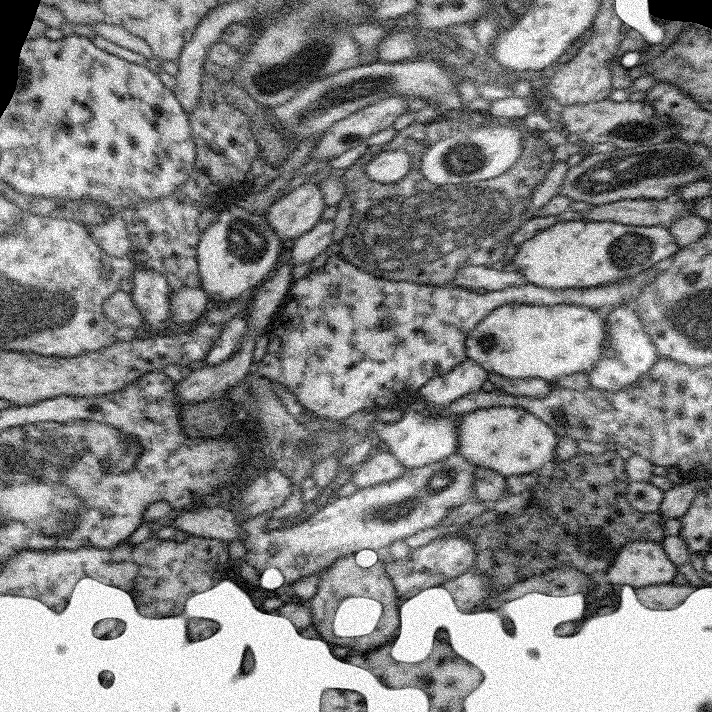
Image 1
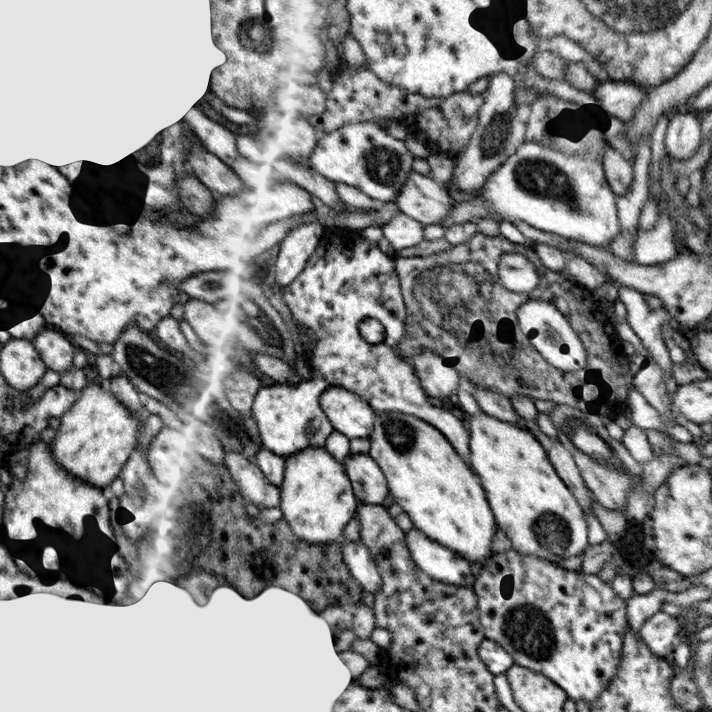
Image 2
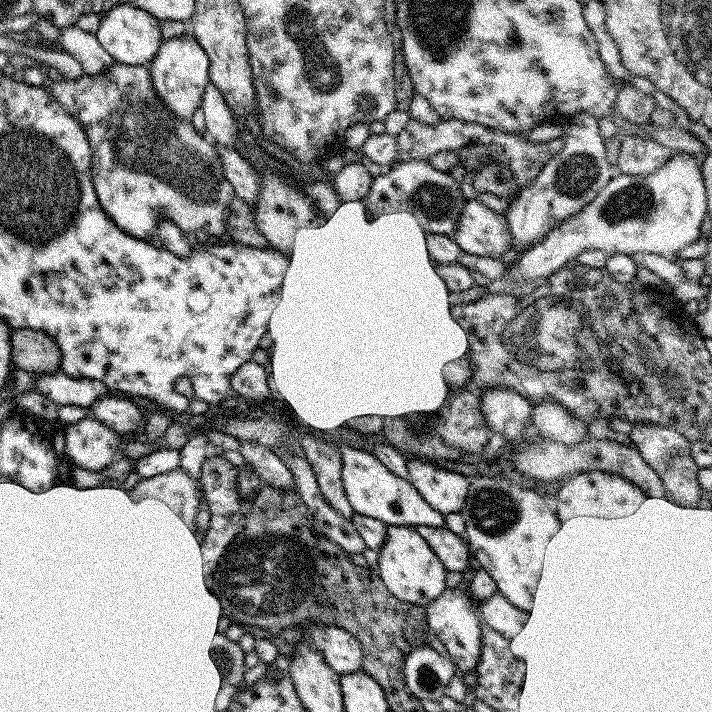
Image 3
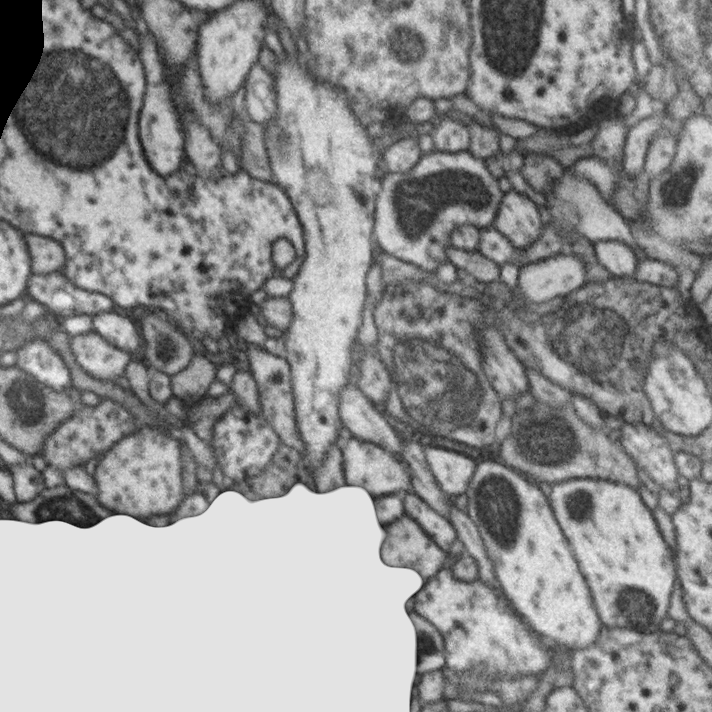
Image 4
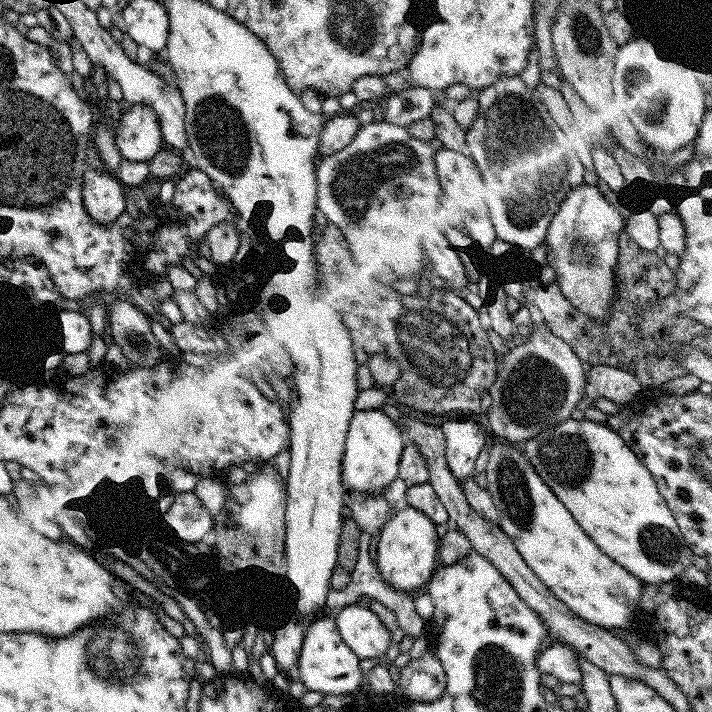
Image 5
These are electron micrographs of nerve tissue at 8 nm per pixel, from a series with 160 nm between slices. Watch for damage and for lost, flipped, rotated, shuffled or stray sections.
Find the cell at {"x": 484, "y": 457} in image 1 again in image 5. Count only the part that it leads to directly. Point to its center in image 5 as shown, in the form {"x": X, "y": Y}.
{"x": 408, "y": 544}

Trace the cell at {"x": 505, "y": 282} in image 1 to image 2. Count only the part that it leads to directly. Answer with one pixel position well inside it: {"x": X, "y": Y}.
{"x": 439, "y": 378}

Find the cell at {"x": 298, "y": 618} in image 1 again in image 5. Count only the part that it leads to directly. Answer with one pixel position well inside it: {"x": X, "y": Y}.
{"x": 71, "y": 330}

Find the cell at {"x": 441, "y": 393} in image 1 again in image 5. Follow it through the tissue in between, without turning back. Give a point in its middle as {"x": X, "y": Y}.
{"x": 464, "y": 441}

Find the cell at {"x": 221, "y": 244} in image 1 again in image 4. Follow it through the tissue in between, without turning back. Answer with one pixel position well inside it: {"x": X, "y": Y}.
{"x": 416, "y": 211}

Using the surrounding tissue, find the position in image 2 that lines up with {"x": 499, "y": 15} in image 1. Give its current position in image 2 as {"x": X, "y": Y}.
{"x": 706, "y": 306}

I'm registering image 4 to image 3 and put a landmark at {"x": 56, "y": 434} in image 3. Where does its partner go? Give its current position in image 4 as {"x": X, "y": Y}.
{"x": 71, "y": 350}

